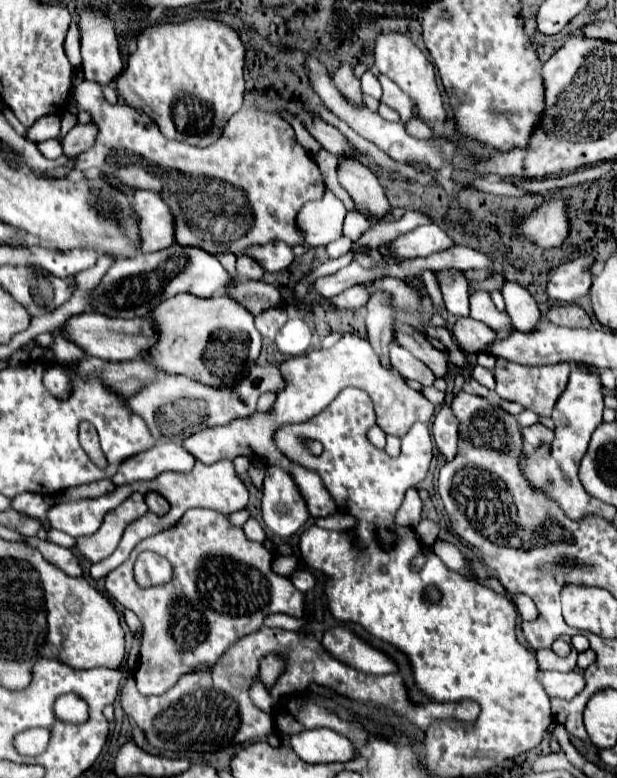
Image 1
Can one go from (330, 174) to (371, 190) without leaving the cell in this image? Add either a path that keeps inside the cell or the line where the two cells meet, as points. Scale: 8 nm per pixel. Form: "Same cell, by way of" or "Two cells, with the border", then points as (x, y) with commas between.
Two cells, with the border (337, 157), (337, 177), (339, 183), (349, 192), (349, 195), (353, 198), (353, 201), (356, 201), (356, 204), (361, 208)

